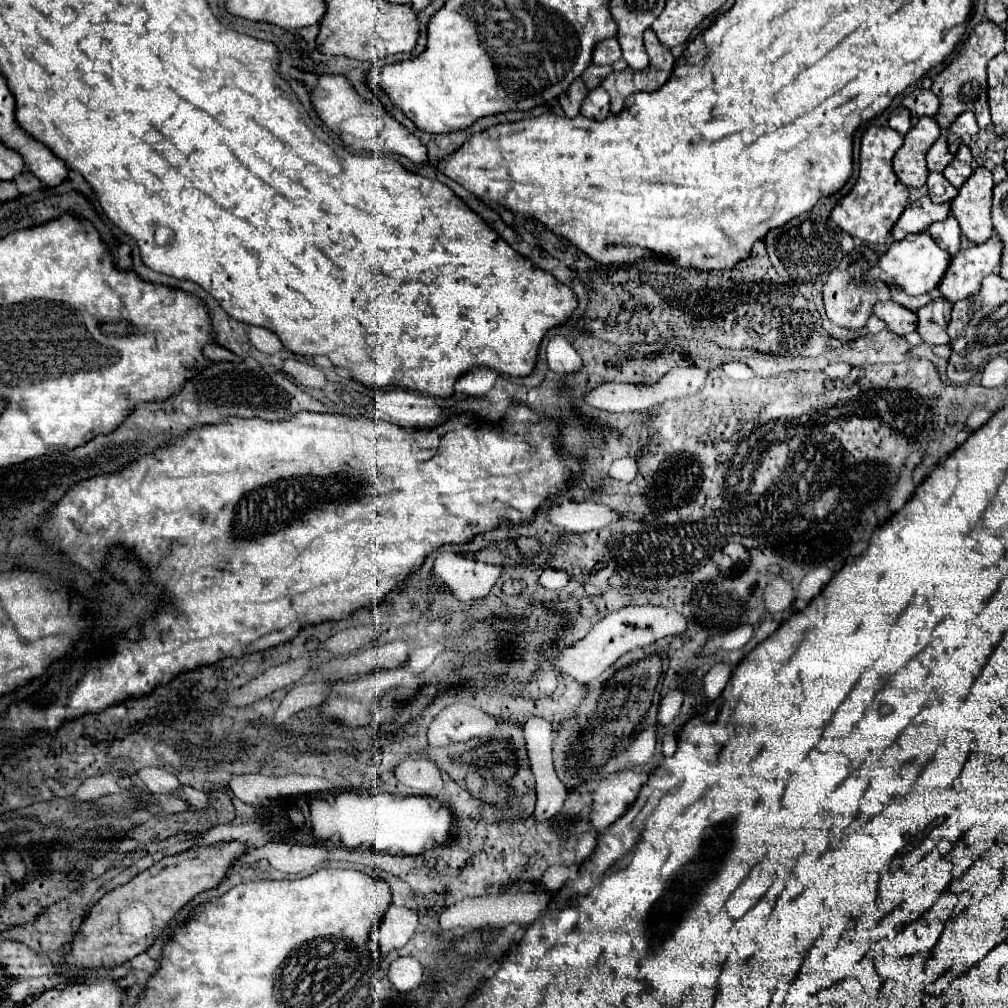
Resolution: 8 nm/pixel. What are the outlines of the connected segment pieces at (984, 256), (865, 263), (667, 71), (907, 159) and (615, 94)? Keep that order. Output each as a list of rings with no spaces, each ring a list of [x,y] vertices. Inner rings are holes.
[[[993,234],[985,244],[959,250],[951,256],[951,262],[945,270],[945,276],[937,284],[937,290],[949,302],[965,300],[969,294],[977,294],[981,280],[997,272],[1001,262],[1003,242]]]
[[[857,244],[851,254],[847,254],[835,270],[829,274],[827,282],[823,284],[823,306],[827,318],[843,328],[849,330],[859,330],[865,326],[867,318],[873,314],[873,304],[879,300],[889,300],[889,286],[883,282],[863,282],[863,274],[879,260],[879,256],[871,250],[865,248],[867,244]],[[863,246],[863,248],[859,248]]]
[[[651,28],[645,30],[643,40],[645,40],[645,46],[649,46],[649,70],[645,70],[647,74],[643,74],[643,76],[649,76],[649,92],[653,92],[669,80],[673,66],[675,66],[675,58],[671,54],[671,50],[665,48],[657,40],[657,36]]]
[[[931,116],[919,118],[919,122],[905,134],[905,144],[893,158],[893,170],[905,186],[921,188],[927,182],[925,156],[933,142],[941,136],[941,128]]]
[[[625,68],[623,72],[611,72],[603,82],[601,86],[609,92],[611,96],[611,112],[613,114],[619,114],[623,110],[623,102],[629,94],[637,92],[635,88],[635,70],[631,68]]]

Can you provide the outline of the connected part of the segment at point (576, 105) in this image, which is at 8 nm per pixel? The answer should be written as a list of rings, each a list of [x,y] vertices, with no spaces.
[[[577,78],[561,96],[559,96],[559,104],[563,108],[563,112],[569,116],[569,118],[575,118],[579,114],[579,108],[581,108],[581,102],[587,94],[587,88],[585,84],[581,82],[581,78]]]

